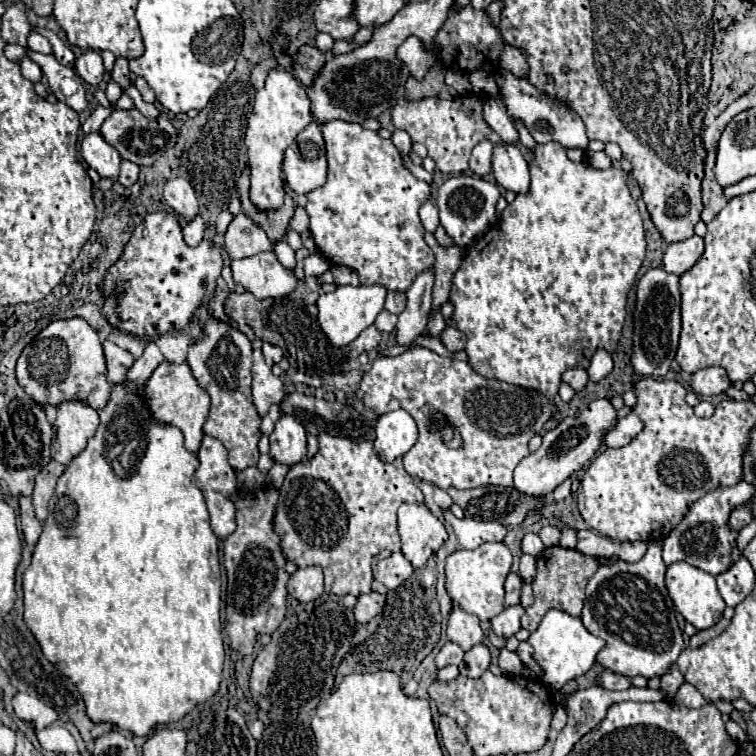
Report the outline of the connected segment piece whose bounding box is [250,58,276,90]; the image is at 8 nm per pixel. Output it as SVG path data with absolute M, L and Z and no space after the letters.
M268 58L268 60L262 60L260 64L256 64L256 66L252 68L252 72L250 72L250 82L252 82L252 86L254 86L256 90L260 90L260 88L264 86L264 80L266 80L266 76L268 76L268 70L274 68L274 66L276 66L276 60L274 60L274 58Z

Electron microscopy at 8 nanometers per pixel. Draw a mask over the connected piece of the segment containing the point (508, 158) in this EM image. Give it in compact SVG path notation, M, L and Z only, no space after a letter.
M498 142L492 154L492 172L496 182L512 192L526 192L530 184L528 164L514 144Z

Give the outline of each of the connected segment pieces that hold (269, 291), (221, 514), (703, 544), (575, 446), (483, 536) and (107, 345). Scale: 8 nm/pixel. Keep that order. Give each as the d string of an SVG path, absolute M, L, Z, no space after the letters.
M260 252L256 256L244 258L244 260L232 260L232 274L234 274L234 282L242 284L246 292L254 294L258 300L266 300L266 298L282 298L292 294L298 288L298 280L294 270L282 266L276 258L274 252Z
M204 436L202 446L198 450L198 460L200 460L200 466L194 474L194 484L202 490L202 494L206 498L208 512L210 512L210 524L212 524L214 534L218 538L224 538L224 536L228 536L228 532L234 532L234 528L236 528L234 504L230 500L230 496L236 492L236 472L228 464L228 452L226 452L224 444L212 436Z
M740 480L734 486L720 486L720 488L708 490L702 498L692 502L684 520L664 540L664 552L662 552L664 562L672 564L676 560L682 560L704 572L710 572L712 576L726 572L734 564L732 554L734 552L738 554L738 546L736 546L738 532L728 526L728 518L730 518L730 512L736 506L744 504L750 496L752 496L752 486Z
M592 400L580 414L560 420L560 424L554 430L544 434L542 446L534 454L528 454L516 466L514 488L530 496L546 496L554 492L556 486L560 486L568 476L582 470L592 460L592 456L598 452L602 444L604 434L614 428L616 416L618 416L616 408L612 406L610 400Z
M442 507L446 522L452 524L454 534L462 548L478 548L484 542L502 542L508 534L508 528L496 522L482 520L456 520L449 507Z
M104 342L104 354L106 354L106 366L108 366L108 372L106 372L108 382L116 384L124 380L124 372L134 364L134 356L112 342Z

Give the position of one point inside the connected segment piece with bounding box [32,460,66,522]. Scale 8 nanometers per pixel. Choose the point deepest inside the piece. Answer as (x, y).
(46, 479)

